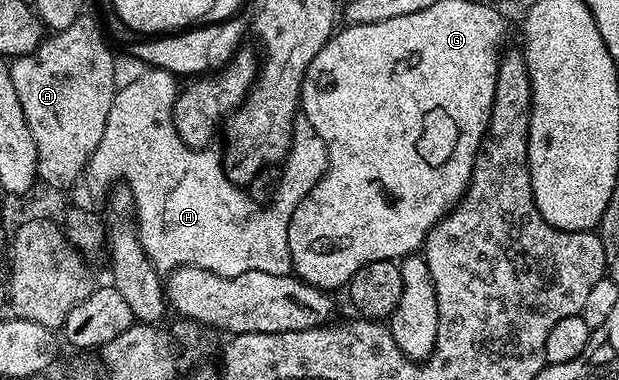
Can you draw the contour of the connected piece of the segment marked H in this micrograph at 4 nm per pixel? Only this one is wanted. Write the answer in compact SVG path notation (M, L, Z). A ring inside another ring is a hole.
M148 68L141 78L117 89L110 116L108 133L98 144L86 171L88 190L92 194L107 191L121 178L126 190L132 194L134 221L140 243L157 270L171 272L180 266L206 268L218 276L239 276L244 272L268 272L271 275L291 275L292 253L288 247L288 229L294 216L294 208L302 204L305 196L322 180L328 170L328 146L319 130L310 124L298 124L292 130L292 144L282 163L284 171L280 183L272 194L269 206L259 206L247 198L245 191L235 186L224 174L222 158L215 149L191 150L178 136L172 119L174 100L178 93L177 75L170 71Z

